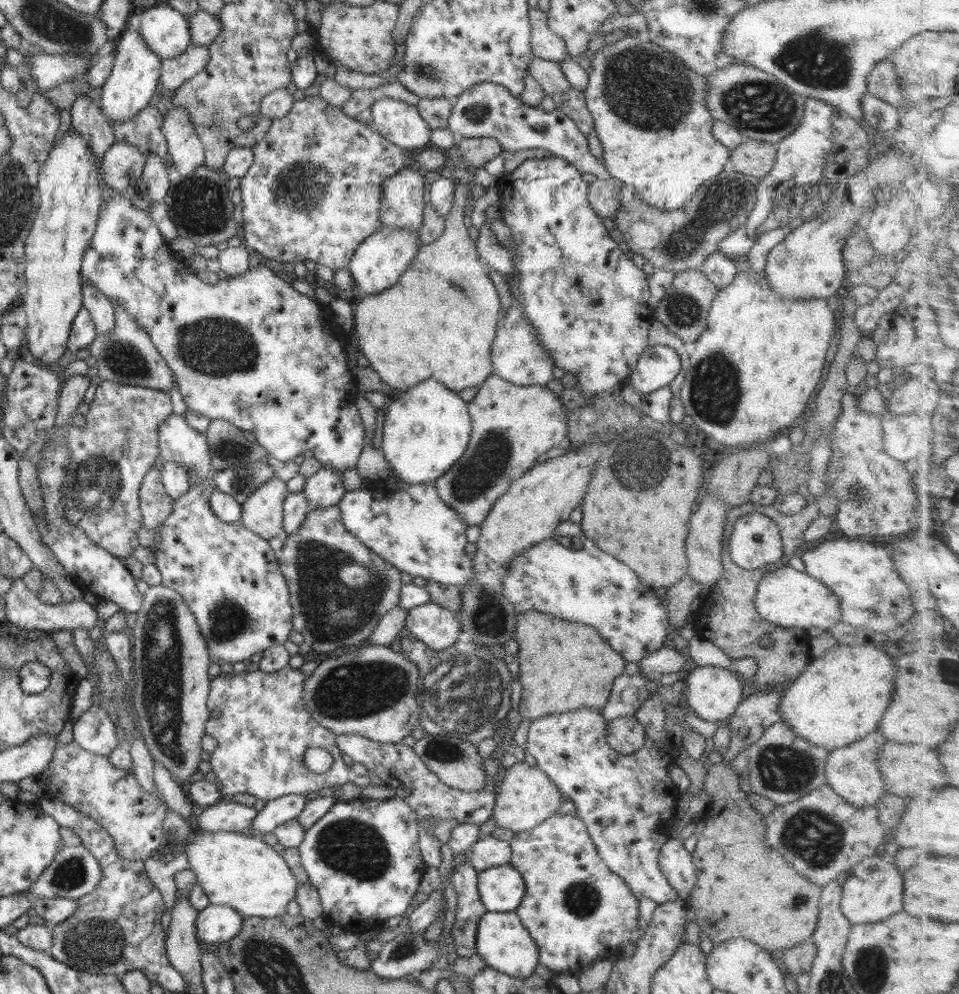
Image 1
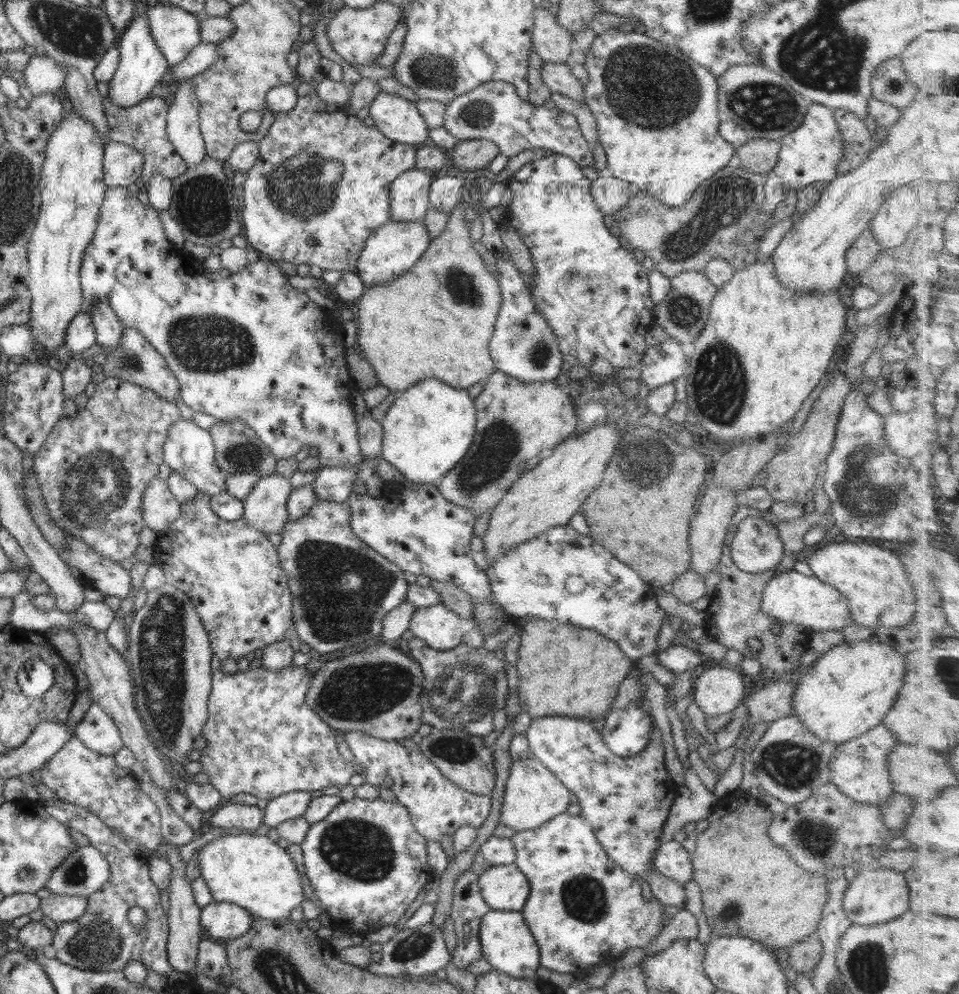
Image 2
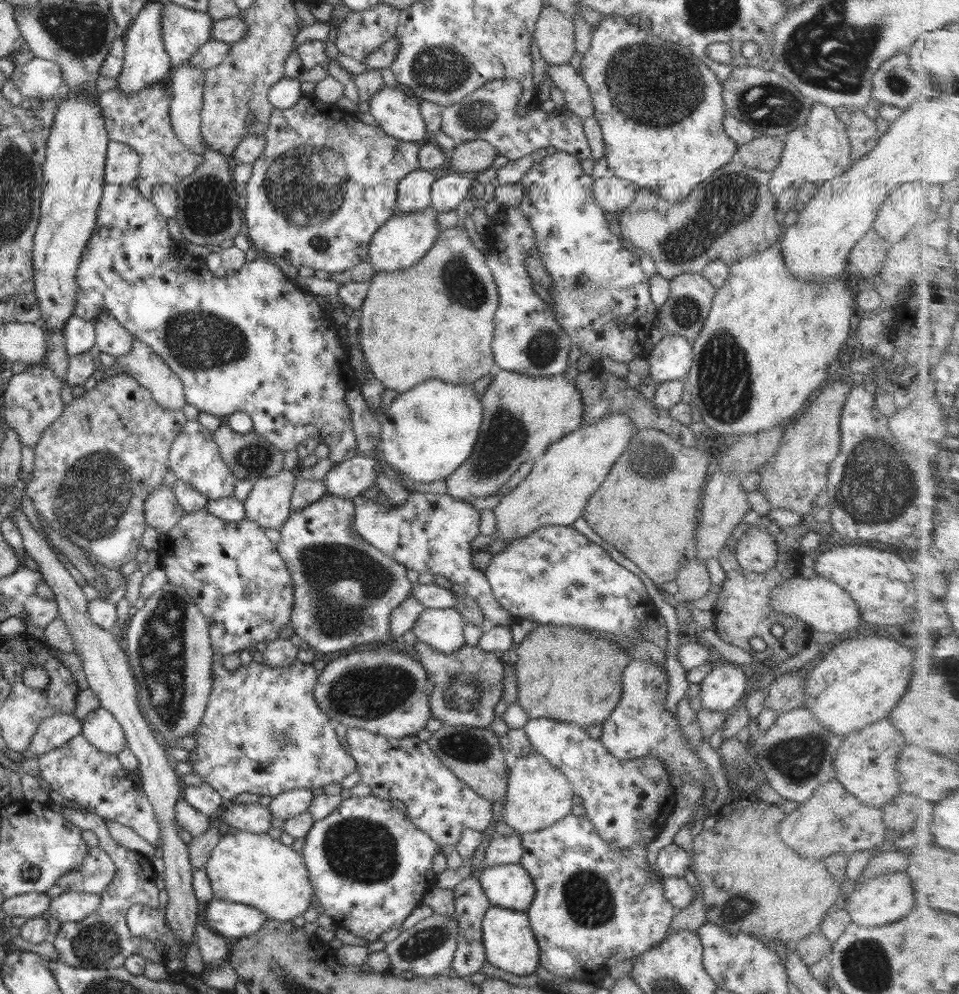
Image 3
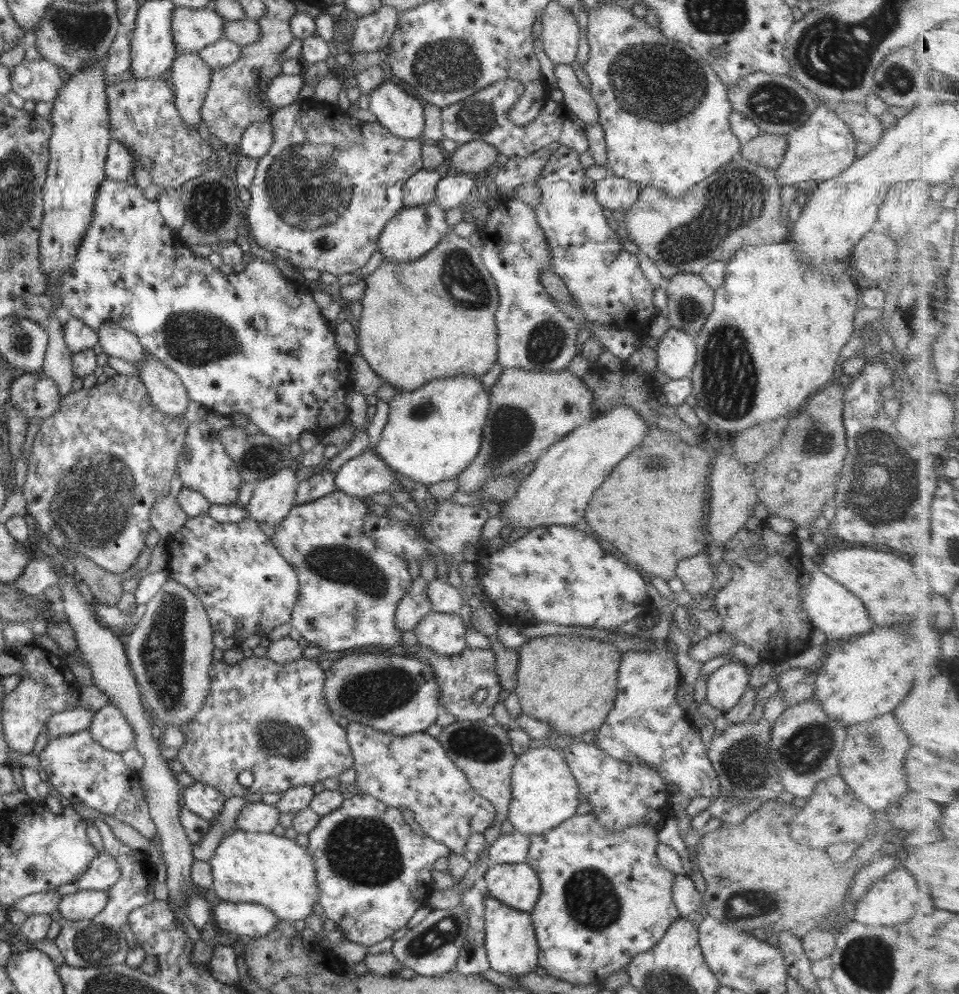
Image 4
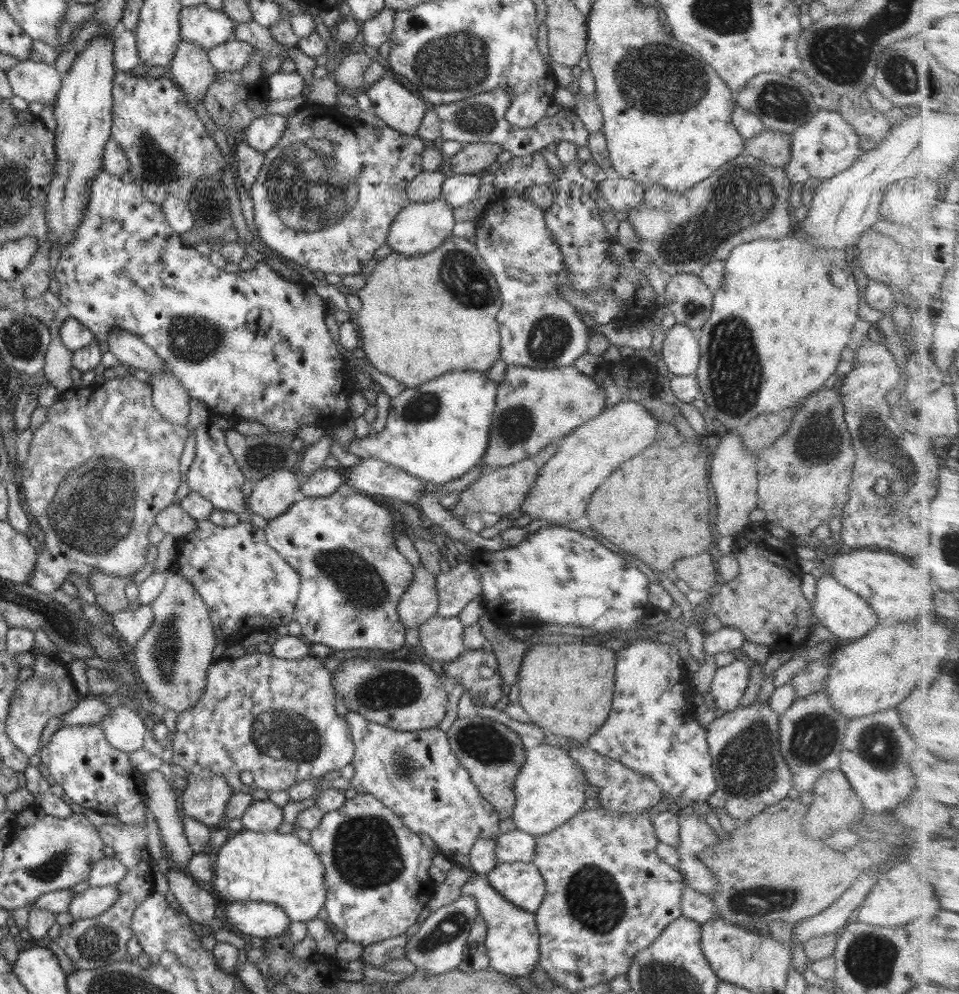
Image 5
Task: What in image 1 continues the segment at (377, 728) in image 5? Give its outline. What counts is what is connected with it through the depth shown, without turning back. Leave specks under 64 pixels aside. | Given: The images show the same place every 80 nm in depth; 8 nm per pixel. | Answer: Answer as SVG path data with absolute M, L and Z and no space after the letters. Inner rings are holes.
M338 735L336 747L340 752L350 756L353 762L364 764L388 788L396 790L396 798L406 802L406 805L410 806L410 809L416 813L419 826L432 830L440 821L452 820L452 818L456 818L458 824L472 823L480 826L486 822L488 818L491 818L495 806L494 778L496 778L498 770L500 770L499 764L508 768L518 762L518 758L508 754L507 750L500 760L492 759L491 756L486 758L489 763L488 776L490 776L490 780L488 780L484 790L472 793L446 786L438 778L438 775L420 760L413 747L402 742L397 744L378 743L364 736Z

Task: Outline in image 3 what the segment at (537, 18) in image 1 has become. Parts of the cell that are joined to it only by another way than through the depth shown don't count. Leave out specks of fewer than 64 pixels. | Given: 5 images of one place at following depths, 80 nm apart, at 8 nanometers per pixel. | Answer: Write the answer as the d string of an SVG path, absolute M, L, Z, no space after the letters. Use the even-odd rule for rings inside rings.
M551 6L541 10L533 37L548 66L569 63L576 52L574 20Z

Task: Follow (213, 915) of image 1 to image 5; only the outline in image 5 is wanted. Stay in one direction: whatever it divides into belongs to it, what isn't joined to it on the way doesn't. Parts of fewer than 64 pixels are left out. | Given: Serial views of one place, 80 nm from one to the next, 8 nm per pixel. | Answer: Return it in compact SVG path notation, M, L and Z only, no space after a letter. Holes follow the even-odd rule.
M254 901L227 902L224 910L226 922L244 936L260 939L276 938L289 928L289 916L275 904Z

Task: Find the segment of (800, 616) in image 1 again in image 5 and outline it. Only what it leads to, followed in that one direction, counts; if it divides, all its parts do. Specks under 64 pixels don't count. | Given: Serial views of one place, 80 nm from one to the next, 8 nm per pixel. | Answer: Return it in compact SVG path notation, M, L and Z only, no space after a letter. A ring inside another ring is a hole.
M830 574L819 575L817 581L808 582L816 587L812 611L815 612L821 625L828 628L838 642L862 638L879 624L880 620L872 607L868 606L868 603L855 592L850 592L848 588L844 588L844 585L840 584Z

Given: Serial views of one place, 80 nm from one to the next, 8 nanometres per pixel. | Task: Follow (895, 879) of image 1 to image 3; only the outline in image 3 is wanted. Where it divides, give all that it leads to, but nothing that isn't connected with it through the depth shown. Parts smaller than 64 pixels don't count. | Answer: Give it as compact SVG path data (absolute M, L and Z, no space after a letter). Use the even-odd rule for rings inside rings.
M902 872L870 877L867 881L857 884L853 892L848 896L848 903L841 905L850 915L852 923L874 927L880 926L880 924L896 922L896 920L904 918L914 906L910 878L906 874L902 874Z

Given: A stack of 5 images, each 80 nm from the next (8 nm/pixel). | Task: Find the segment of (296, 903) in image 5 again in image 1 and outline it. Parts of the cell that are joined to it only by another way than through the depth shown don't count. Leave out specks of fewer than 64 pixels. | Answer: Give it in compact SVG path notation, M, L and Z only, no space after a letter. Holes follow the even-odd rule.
M194 831L192 838L185 846L178 846L185 850L188 857L189 870L195 872L194 883L204 890L205 895L212 904L225 904L231 906L236 912L246 917L274 918L286 911L286 906L291 900L295 900L297 889L296 877L292 874L288 865L270 845L262 841L261 836L240 832L210 832Z

